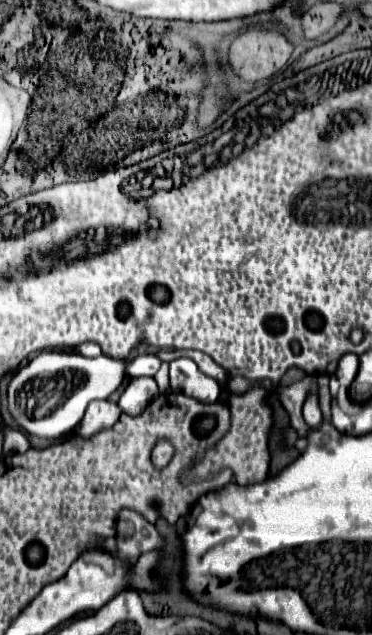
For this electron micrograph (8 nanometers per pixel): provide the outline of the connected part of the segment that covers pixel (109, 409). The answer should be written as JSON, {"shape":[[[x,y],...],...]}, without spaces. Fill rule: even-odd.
{"shape":[[[94,400],[94,402],[88,404],[86,414],[84,414],[82,422],[78,424],[76,432],[80,436],[92,436],[92,434],[112,426],[120,418],[120,414],[122,412],[120,412],[118,404],[114,404],[110,400],[98,400],[98,402]]]}

